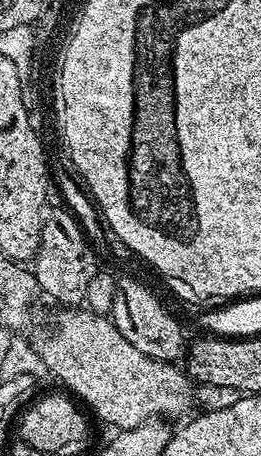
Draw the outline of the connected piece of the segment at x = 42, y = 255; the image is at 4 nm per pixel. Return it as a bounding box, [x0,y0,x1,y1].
[34,207,98,306]

